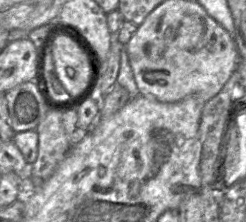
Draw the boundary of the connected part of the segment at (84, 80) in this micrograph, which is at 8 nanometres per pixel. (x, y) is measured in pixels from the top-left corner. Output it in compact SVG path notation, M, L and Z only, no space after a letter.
M60 35L53 43L51 57L67 91L75 96L84 94L93 78L89 56L69 37Z

